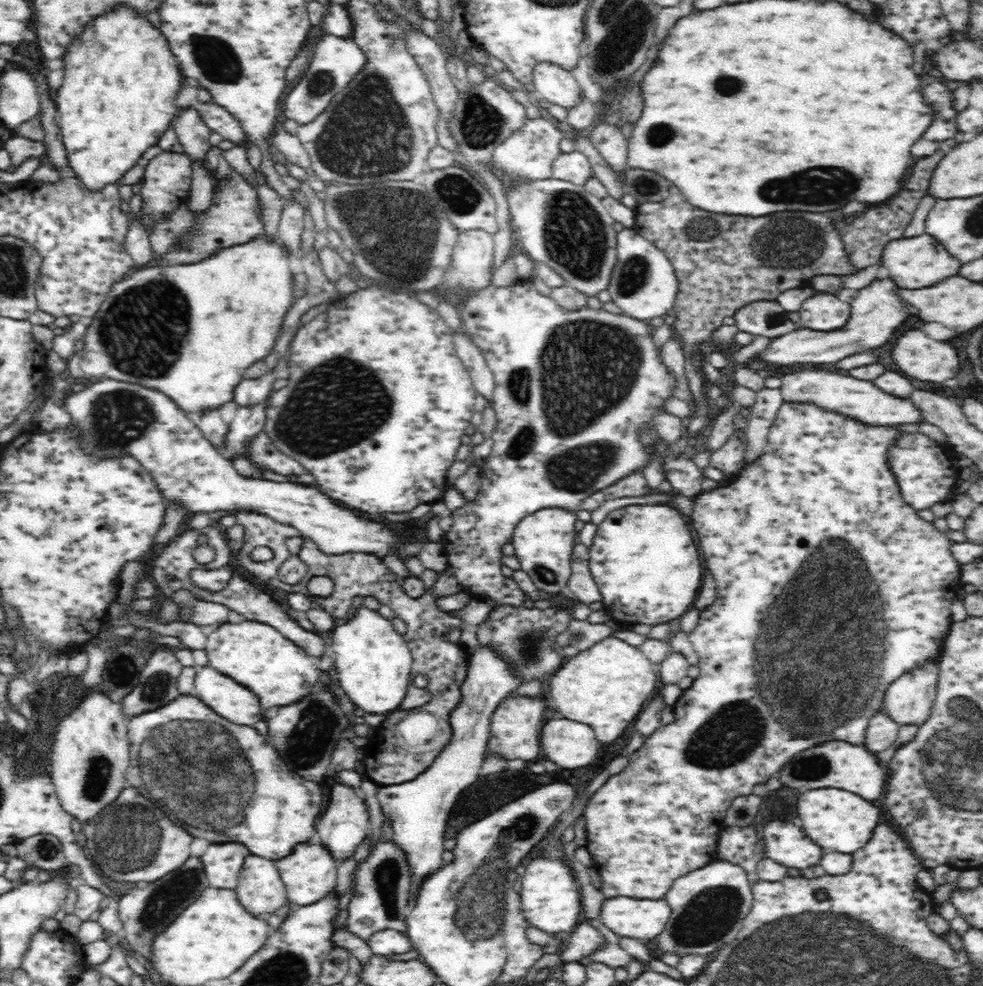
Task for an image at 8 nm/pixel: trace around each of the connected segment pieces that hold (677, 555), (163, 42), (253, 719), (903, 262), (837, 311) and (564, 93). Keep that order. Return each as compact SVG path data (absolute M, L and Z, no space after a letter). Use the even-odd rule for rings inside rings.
M634 504L624 506L616 512L609 512L606 520L597 525L596 536L588 550L590 572L604 596L607 611L617 624L624 622L658 626L672 622L686 614L686 610L690 610L702 586L700 578L704 576L704 568L698 554L698 546L694 544L688 522L680 511L674 510L672 506Z
M116 4L108 12L96 15L65 48L63 83L56 90L56 106L68 164L90 189L117 181L136 164L136 160L154 146L178 116L175 96L182 84L178 60L164 33L130 4Z
M209 665L196 668L193 688L194 696L221 718L242 726L252 726L262 720L255 696Z
M930 233L892 240L884 248L881 264L890 270L890 276L896 281L896 284L906 290L934 286L940 280L946 280L950 276L958 276L960 268L962 268L962 262L954 254L948 252L948 248L940 239Z
M820 292L806 299L801 304L801 329L810 331L832 332L845 328L850 320L850 305L842 302L837 294Z
M538 61L534 65L529 86L549 103L566 108L573 107L579 99L580 88L571 70L552 61Z

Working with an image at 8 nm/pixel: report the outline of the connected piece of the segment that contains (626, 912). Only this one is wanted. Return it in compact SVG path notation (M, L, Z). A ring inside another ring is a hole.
M618 896L605 900L598 918L618 937L652 941L661 936L672 919L672 907L661 899L632 899Z

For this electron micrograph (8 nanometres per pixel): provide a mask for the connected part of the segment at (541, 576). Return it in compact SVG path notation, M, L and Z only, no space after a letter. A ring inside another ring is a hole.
M542 508L523 518L516 526L511 543L521 569L530 575L536 587L548 594L560 593L571 577L572 552L576 545L575 511L556 508Z

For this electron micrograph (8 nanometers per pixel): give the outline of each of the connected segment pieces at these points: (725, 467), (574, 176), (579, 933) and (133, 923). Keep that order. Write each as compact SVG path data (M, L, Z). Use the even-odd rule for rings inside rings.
M734 434L725 440L725 443L711 451L710 464L726 475L736 474L741 472L744 468L743 460L744 453L746 452L745 441L738 435Z
M574 150L560 154L552 166L552 178L582 186L593 176L591 164L585 154Z
M580 921L570 933L568 944L560 949L560 965L579 961L582 956L590 954L600 944L606 944L601 932L589 923Z
M188 857L188 864L180 866L178 872L158 880L156 884L148 884L148 888L133 888L125 895L120 895L118 915L122 919L122 937L131 945L134 953L149 959L150 944L156 934L171 923L171 920L180 914L189 904L200 898L200 894L209 886L208 877L200 857Z

